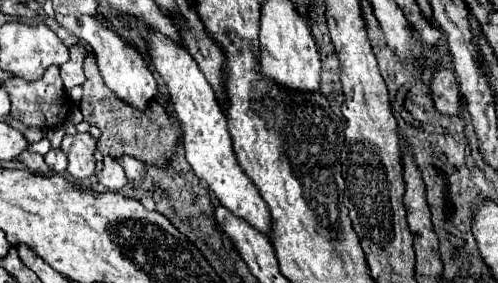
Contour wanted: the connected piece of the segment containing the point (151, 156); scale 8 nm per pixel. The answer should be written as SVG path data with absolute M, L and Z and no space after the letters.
M92 52L86 54L84 74L86 74L86 82L82 84L84 96L80 102L80 110L84 114L84 120L88 124L100 128L100 132L102 132L102 136L98 140L98 150L104 156L112 156L112 158L134 156L134 158L142 160L144 164L166 168L170 162L170 156L176 150L178 140L182 138L180 124L174 124L158 102L152 102L144 112L122 106L122 102L118 102L118 98L114 98L114 94L110 94L110 90L106 90L102 76L98 74L98 68L94 64Z

